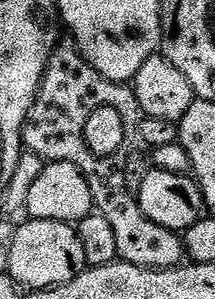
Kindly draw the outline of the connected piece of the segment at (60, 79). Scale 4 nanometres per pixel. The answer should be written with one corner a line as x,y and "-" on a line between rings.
61,44
52,50
52,58
48,60
48,66
44,72
44,77
40,80
40,93
36,96
36,101
32,105
36,113
28,113
28,118
24,124
23,140
26,142
27,152
37,153
44,158
45,162
53,161
66,162
78,167
82,171
83,177
90,187
92,208
102,215
102,219
108,220
110,228
114,230
114,236
118,242
118,258
121,261
137,265
143,269
170,269
179,266
185,260
184,243
181,234
175,229
167,229
154,219
146,219
146,215
140,206
139,196
131,193
126,187
126,180
123,177
104,177
104,173
112,173
108,165
100,165
100,160
96,161
98,155
94,155
84,139
84,128
86,121
92,111
97,111
98,107
109,107
108,101
120,101
120,105
128,105
128,88
124,83
113,83
107,81
92,64
80,54
80,50
71,44

